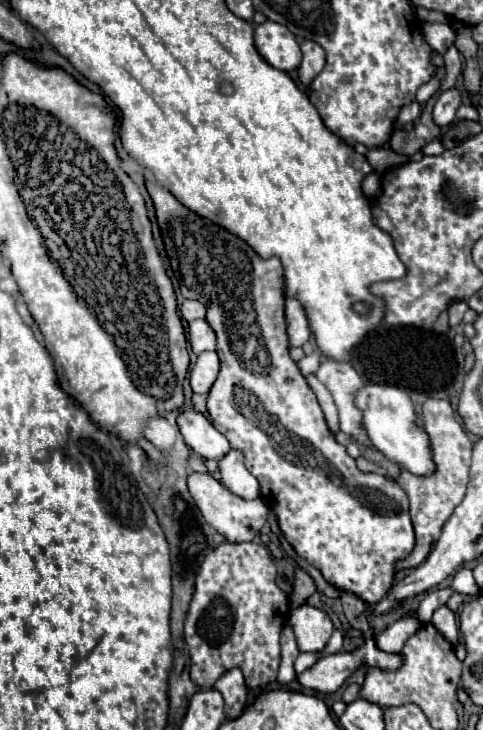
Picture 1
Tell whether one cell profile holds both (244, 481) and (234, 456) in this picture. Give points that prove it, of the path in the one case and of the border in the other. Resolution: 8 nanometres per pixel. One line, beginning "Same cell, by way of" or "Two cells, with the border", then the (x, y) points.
Same cell, by way of (229, 471)

